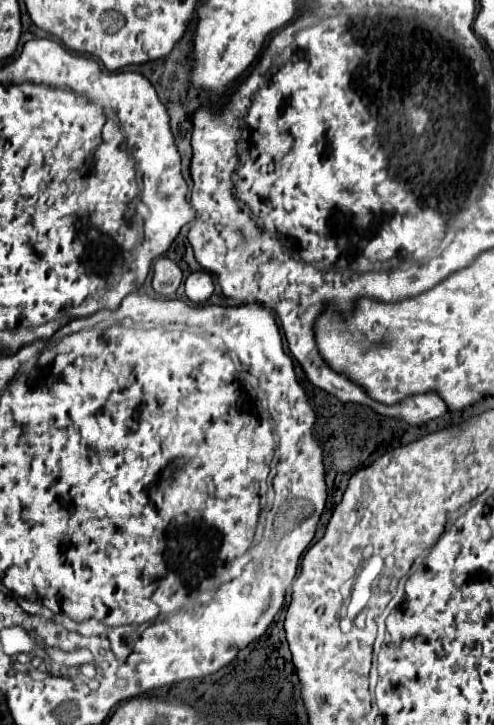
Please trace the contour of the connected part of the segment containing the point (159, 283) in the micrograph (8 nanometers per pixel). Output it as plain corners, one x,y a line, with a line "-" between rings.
159,257
153,265
153,289
163,295
163,297
171,297
179,283
183,279
181,269
175,265
175,261
171,261
169,257

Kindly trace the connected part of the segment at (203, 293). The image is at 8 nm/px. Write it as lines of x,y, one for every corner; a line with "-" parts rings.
193,271
185,279
185,293
189,301
193,303
203,303
211,293
213,293
213,279
207,271

